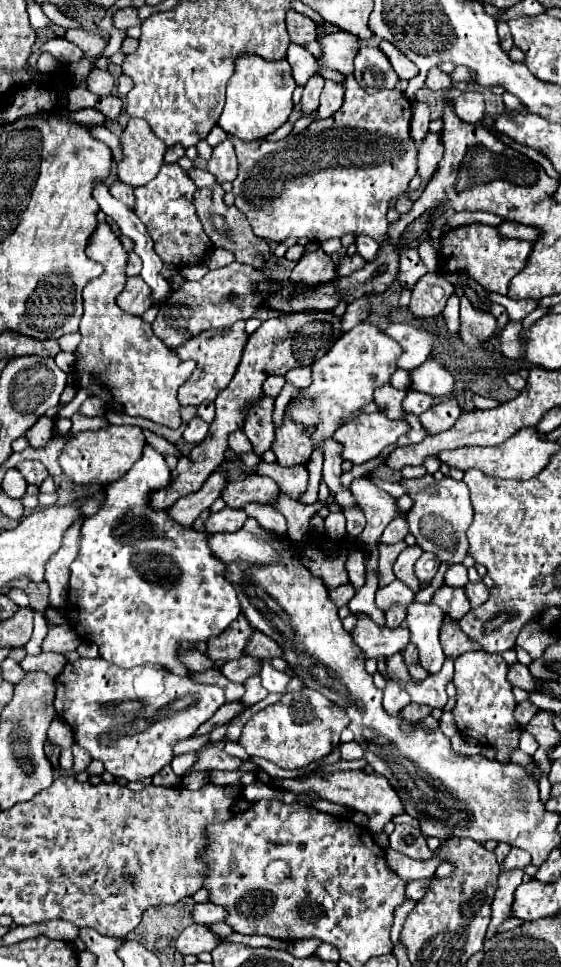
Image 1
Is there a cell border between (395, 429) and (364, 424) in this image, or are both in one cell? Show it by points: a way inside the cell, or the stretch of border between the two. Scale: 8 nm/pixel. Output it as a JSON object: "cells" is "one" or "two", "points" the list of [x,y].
{"cells":"one","points":[[377,435]]}

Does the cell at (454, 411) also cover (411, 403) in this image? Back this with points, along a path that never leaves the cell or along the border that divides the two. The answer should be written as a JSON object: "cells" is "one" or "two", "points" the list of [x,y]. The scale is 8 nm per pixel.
{"cells":"two","points":[[419,415],[426,412],[426,410],[429,410],[435,403]]}

